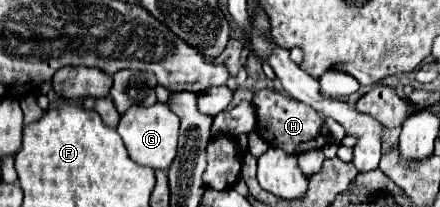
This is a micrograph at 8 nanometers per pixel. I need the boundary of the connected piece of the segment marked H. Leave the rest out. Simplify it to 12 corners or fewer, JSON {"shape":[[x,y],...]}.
{"shape":[[255,92],[257,132],[289,154],[339,144],[317,110]]}

